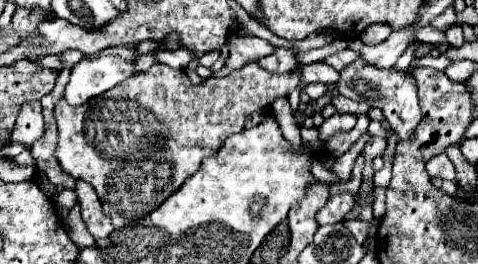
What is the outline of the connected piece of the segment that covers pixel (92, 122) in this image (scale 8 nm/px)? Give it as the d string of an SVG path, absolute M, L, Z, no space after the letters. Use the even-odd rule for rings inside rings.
M256 62L246 64L244 68L232 72L232 74L226 76L226 78L208 78L208 80L204 80L200 86L192 84L184 70L174 70L174 68L166 66L166 64L154 64L150 70L146 70L146 72L142 72L142 74L136 74L136 76L130 76L128 80L124 80L122 84L118 84L116 88L104 92L104 96L96 96L96 98L88 100L88 104L82 104L80 108L72 108L70 104L64 104L64 100L60 100L60 102L56 104L56 110L54 110L56 120L58 120L58 148L56 148L54 156L56 156L56 160L60 162L60 166L62 166L62 170L64 170L66 174L70 174L74 180L84 180L84 182L88 182L88 184L94 186L94 190L96 190L98 196L100 196L100 202L102 202L104 212L112 218L114 228L122 228L122 226L126 226L126 224L130 224L130 222L134 222L134 220L138 220L138 218L144 218L146 214L150 214L152 210L156 210L172 192L176 192L176 190L184 184L184 180L190 178L190 176L200 168L200 164L202 164L204 158L216 154L216 152L222 148L222 144L224 144L224 140L226 140L228 136L232 136L232 134L244 130L244 120L246 120L248 114L252 114L252 112L256 112L256 110L260 110L260 108L270 108L272 102L274 102L274 98L286 96L286 94L288 94L292 88L296 88L298 84L300 84L300 70L290 72L290 74L272 74L272 72L268 72L268 70L262 70ZM148 110L150 110L150 112L154 114L154 118L160 122L160 134L152 134L152 124L148 124Z

